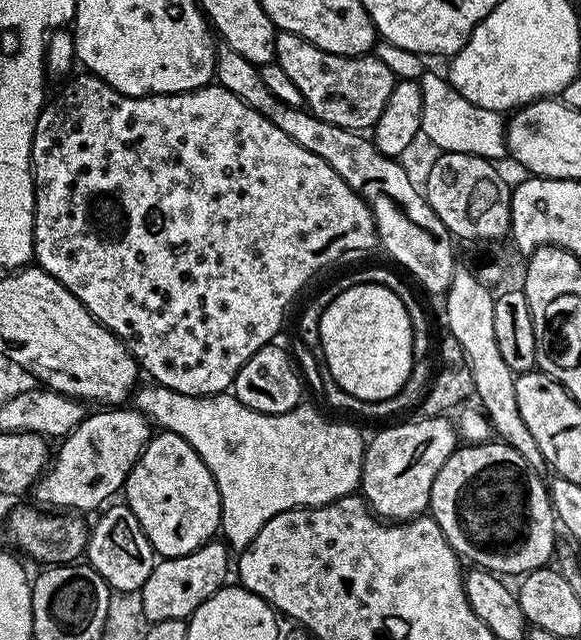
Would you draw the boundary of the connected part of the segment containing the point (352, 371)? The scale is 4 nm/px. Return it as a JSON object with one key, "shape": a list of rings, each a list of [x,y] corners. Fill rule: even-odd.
{"shape":[[[362,284],[349,287],[337,295],[320,315],[319,349],[323,353],[328,371],[331,372],[330,380],[359,400],[387,400],[402,391],[417,360],[415,342],[417,336],[405,303],[384,285]]]}

